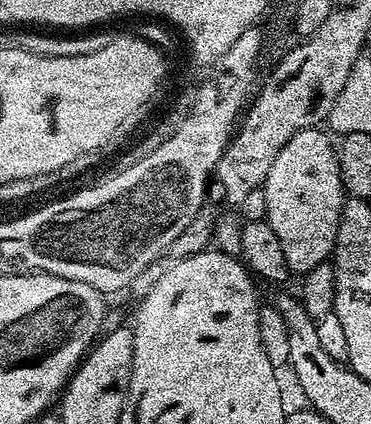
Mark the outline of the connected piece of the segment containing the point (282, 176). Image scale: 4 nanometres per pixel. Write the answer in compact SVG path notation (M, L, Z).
M316 126L301 130L301 134L293 134L285 146L281 146L281 154L277 154L269 174L265 178L262 190L267 203L266 222L273 226L273 234L277 234L277 242L281 242L281 251L285 253L285 262L293 274L302 274L313 270L313 266L321 266L332 259L337 238L337 226L341 218L345 193L336 145L331 144L332 137L322 127Z

